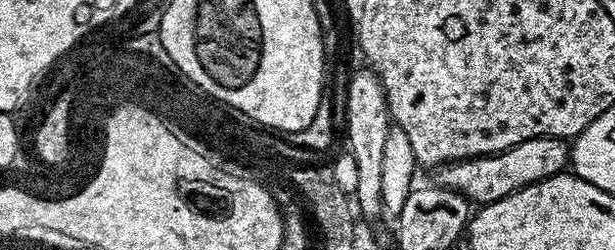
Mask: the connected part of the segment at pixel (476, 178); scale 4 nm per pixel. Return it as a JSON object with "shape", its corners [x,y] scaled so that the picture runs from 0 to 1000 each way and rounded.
{"shape":[[[873,544],[872,552],[859,552],[859,568],[846,568],[839,584],[833,584],[818,608],[808,608],[798,624],[769,624],[764,640],[741,640],[737,656],[720,656],[711,676],[712,720],[711,748],[727,752],[737,768],[745,768],[758,788],[759,800],[772,820],[805,816],[813,808],[813,792],[826,792],[839,760],[847,752],[860,752],[872,728],[880,720],[899,720],[912,708],[914,688],[922,684],[927,656],[928,580],[919,556],[904,544]]]}

